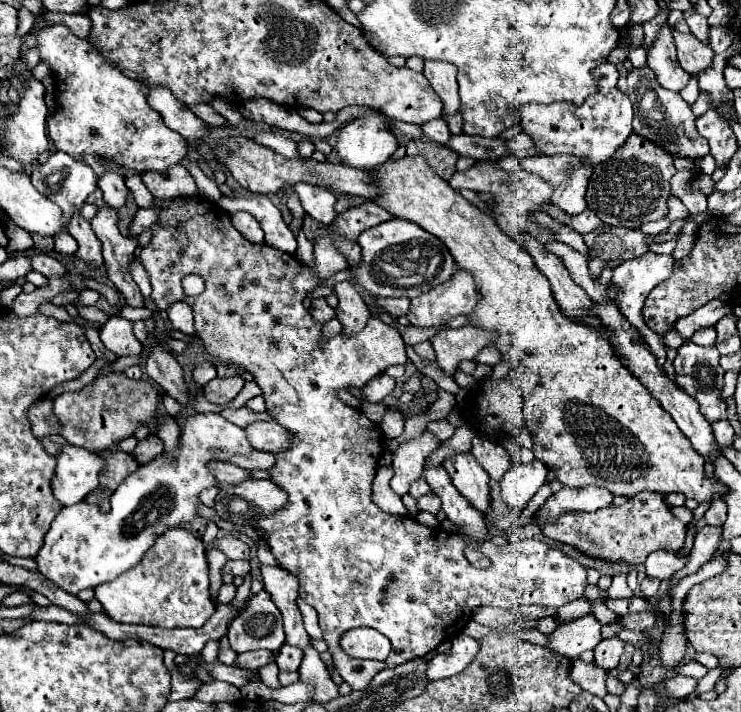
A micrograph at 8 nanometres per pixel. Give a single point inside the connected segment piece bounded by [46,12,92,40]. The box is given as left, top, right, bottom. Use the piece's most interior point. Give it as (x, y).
(80, 23)

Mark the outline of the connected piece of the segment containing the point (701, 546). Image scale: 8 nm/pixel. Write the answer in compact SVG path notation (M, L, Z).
M704 526L704 528L698 530L698 534L696 534L696 538L694 538L694 548L692 548L692 552L690 552L690 560L688 560L686 568L684 568L680 574L674 574L672 584L678 582L678 580L684 578L684 576L696 572L704 562L708 562L708 560L712 558L712 554L714 554L716 548L718 548L718 542L720 542L718 534L720 534L720 528L714 528L714 526Z

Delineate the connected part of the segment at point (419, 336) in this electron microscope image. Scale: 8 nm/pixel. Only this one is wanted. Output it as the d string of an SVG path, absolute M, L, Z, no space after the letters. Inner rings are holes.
M408 326L402 334L404 334L404 342L414 346L418 342L424 342L424 340L430 340L440 328L414 328L414 326Z

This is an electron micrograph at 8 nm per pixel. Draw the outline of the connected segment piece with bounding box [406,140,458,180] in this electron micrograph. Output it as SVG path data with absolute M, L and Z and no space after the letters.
M410 140L406 144L406 154L408 156L420 156L428 162L428 166L444 180L448 180L456 172L456 162L458 154L446 146L438 146L430 140Z

